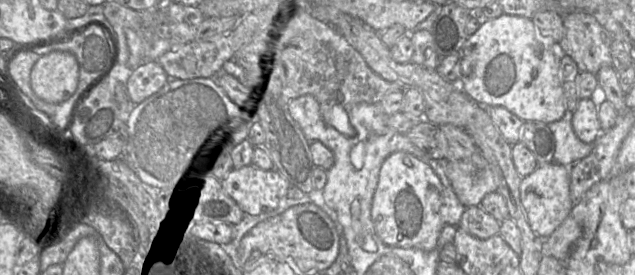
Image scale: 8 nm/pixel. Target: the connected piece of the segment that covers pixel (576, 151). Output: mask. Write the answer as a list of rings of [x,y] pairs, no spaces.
[[[566,110],[562,119],[548,124],[556,138],[554,162],[564,166],[572,166],[587,157],[593,149],[593,144],[585,143],[576,136],[572,127],[572,116]]]

